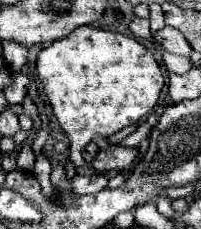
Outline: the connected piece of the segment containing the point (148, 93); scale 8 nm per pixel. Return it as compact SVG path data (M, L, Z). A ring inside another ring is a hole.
M89 25L41 49L35 63L43 93L70 143L69 160L84 167L83 149L95 137L109 137L147 115L163 89L163 75L153 53L137 39Z

